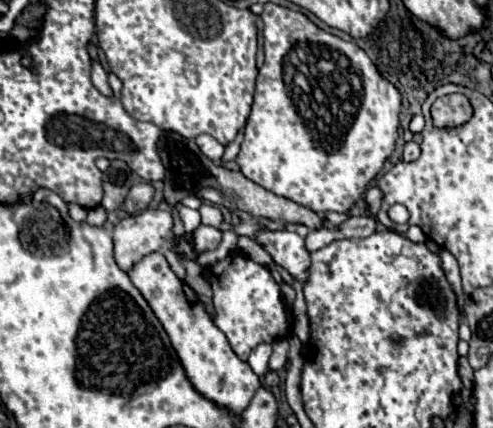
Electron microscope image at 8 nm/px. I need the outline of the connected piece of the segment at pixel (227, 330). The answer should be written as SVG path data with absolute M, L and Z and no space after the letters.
M233 253L209 267L209 283L215 305L213 323L227 335L233 353L241 357L241 361L247 361L251 349L261 341L273 343L275 337L283 337L289 331L289 315L283 305L279 285L269 269L245 257L247 255L243 253Z

